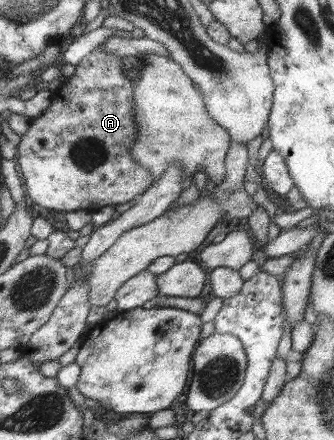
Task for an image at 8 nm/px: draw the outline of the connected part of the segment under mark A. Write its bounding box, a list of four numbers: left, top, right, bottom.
[17,44,155,213]

